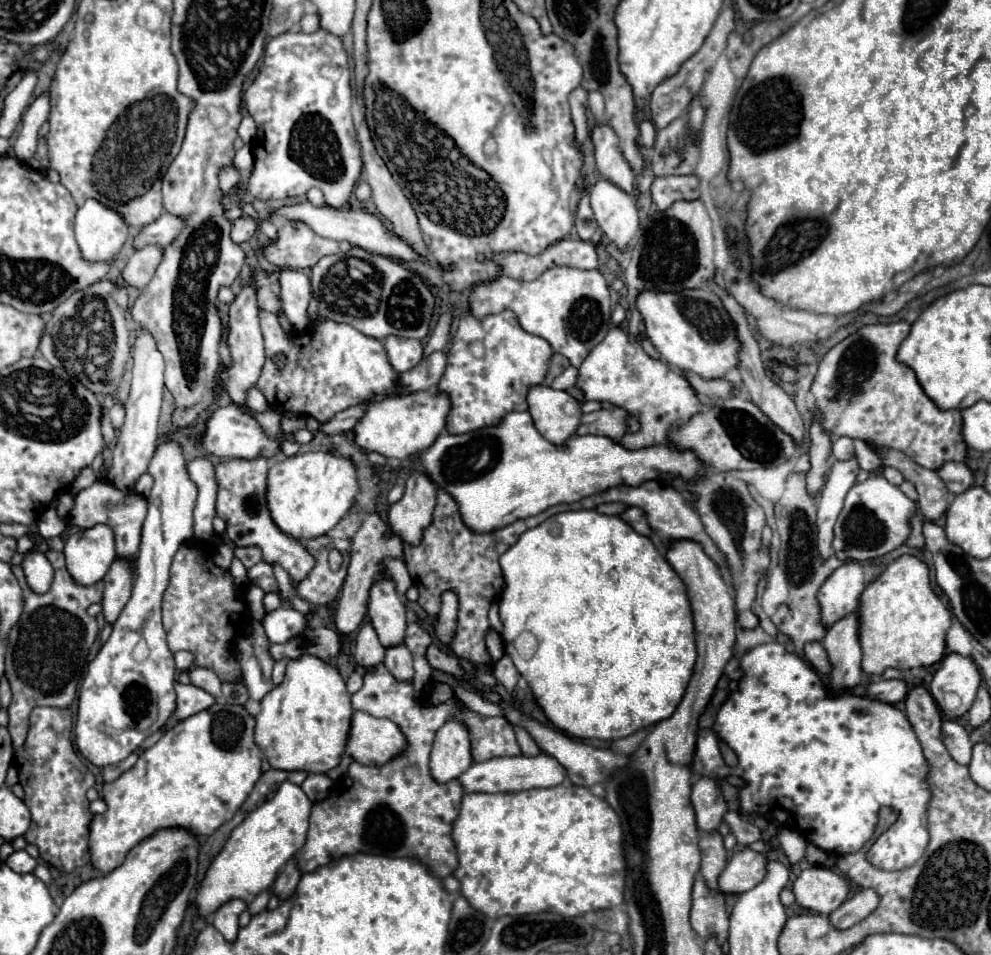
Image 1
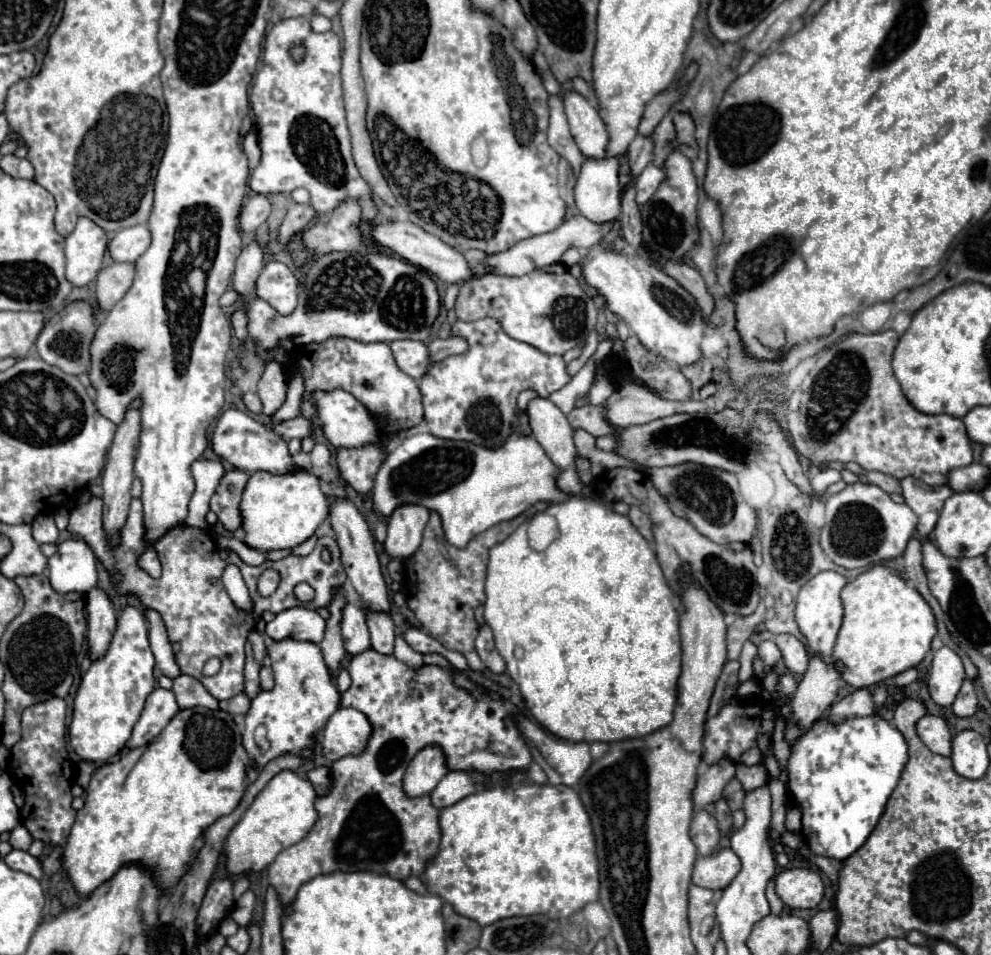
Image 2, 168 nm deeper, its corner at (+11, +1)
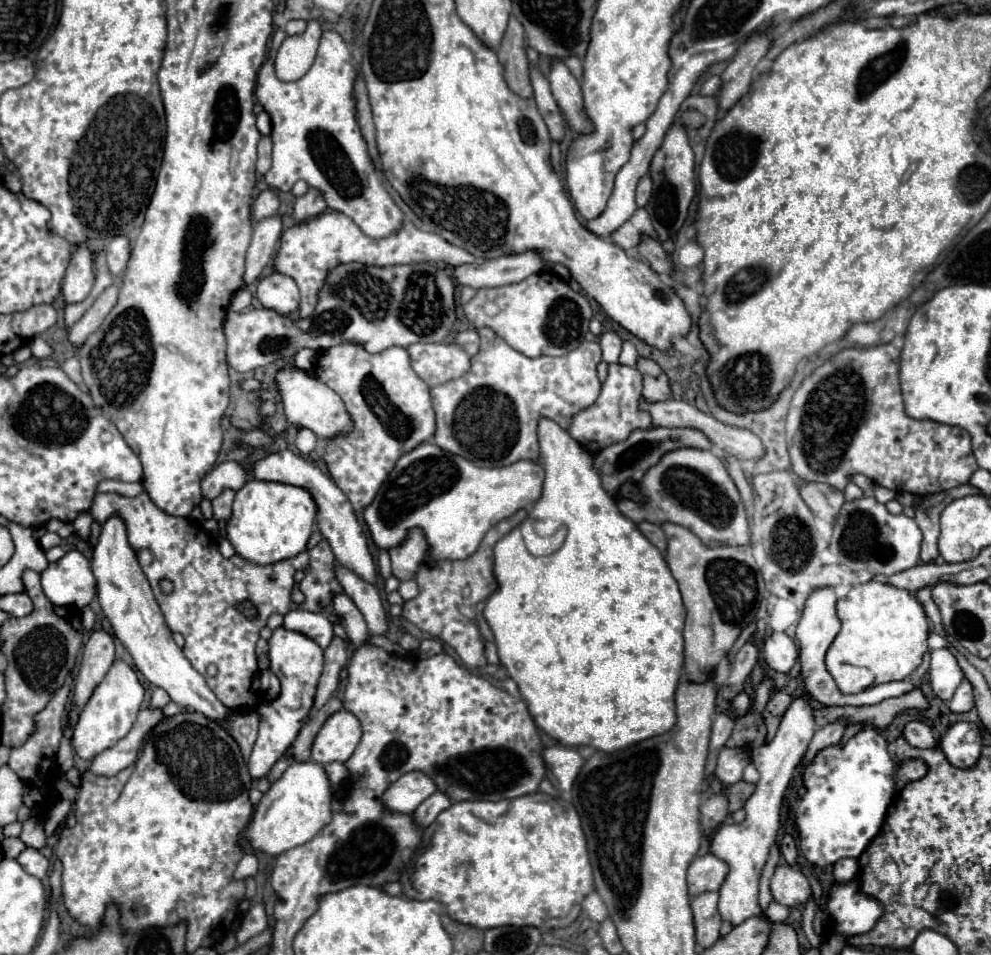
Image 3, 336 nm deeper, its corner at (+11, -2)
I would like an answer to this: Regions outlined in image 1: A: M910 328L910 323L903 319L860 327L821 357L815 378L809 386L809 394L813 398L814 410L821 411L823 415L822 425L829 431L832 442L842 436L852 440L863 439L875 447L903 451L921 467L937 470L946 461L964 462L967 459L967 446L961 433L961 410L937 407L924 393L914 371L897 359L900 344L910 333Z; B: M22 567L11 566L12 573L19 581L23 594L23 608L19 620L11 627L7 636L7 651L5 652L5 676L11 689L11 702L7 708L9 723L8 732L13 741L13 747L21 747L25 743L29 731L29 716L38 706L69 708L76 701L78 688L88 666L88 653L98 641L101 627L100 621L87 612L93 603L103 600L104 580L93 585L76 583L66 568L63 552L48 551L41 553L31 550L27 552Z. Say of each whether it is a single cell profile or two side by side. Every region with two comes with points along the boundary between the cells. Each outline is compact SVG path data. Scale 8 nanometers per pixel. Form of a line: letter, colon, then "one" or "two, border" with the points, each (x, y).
A: one
B: two, border (45, 554), (53, 570), (47, 591), (34, 592), (25, 583), (21, 567)

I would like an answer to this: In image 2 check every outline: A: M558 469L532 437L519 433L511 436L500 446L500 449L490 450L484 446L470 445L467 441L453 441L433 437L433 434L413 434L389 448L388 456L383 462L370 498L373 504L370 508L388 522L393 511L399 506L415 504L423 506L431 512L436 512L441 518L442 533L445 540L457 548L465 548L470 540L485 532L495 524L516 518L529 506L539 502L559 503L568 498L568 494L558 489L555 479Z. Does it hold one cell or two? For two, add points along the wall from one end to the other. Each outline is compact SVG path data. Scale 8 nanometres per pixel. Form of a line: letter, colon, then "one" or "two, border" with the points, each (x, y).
A: one

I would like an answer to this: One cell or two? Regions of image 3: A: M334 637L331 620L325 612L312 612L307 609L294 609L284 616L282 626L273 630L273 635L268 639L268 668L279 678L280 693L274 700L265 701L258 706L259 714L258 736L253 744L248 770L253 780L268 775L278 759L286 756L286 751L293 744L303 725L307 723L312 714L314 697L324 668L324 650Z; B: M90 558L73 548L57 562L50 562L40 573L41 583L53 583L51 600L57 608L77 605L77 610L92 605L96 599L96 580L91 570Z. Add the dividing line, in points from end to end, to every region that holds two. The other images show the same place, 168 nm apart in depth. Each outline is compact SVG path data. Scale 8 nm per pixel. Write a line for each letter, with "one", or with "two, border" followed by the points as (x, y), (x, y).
A: two, border (281, 626), (308, 636), (323, 650)
B: one

